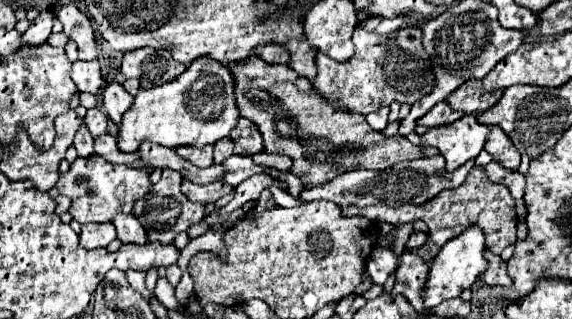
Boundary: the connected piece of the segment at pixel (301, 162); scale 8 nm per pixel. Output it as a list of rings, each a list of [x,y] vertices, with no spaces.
[[[254,52],[240,62],[228,64],[228,68],[236,84],[234,96],[240,116],[256,124],[268,154],[286,154],[292,158],[292,172],[304,182],[306,188],[320,186],[330,182],[332,176],[356,168],[386,170],[402,160],[438,154],[438,150],[432,148],[412,146],[408,138],[388,138],[382,132],[374,132],[362,114],[340,114],[340,110],[332,110],[328,100],[312,90],[306,78],[300,78],[288,66],[266,64]]]

